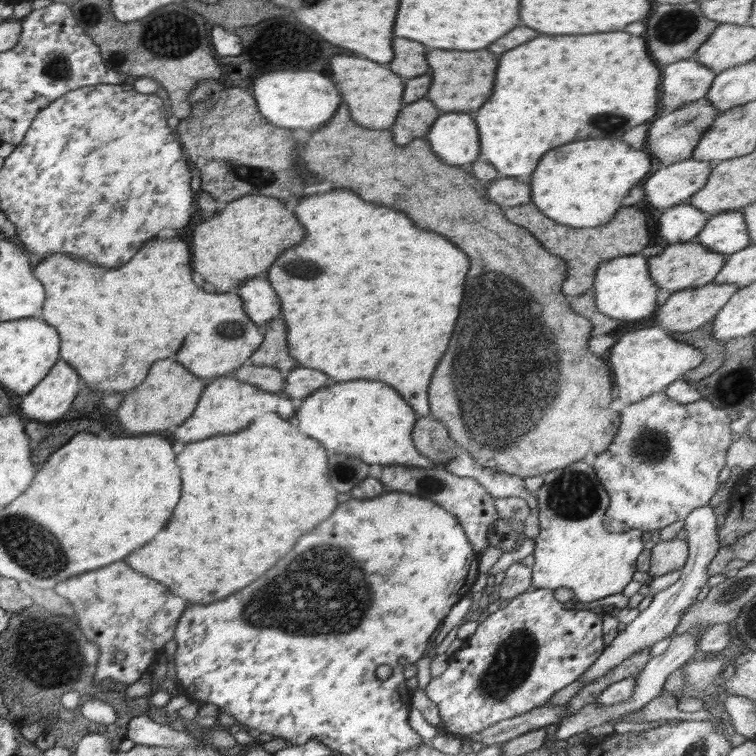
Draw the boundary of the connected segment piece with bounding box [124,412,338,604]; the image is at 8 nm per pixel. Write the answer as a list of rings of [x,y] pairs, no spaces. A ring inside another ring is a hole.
[[[272,412],[256,418],[245,430],[240,430],[236,434],[214,436],[214,438],[206,438],[202,442],[186,444],[182,454],[178,454],[176,464],[182,468],[182,498],[180,498],[180,504],[174,508],[172,518],[168,520],[166,528],[160,530],[146,546],[142,546],[134,554],[126,556],[124,562],[130,568],[138,570],[140,574],[146,574],[152,580],[156,580],[160,584],[166,584],[172,594],[188,598],[194,604],[210,604],[210,602],[222,600],[222,598],[246,588],[250,582],[254,582],[256,578],[266,574],[266,570],[270,570],[282,556],[286,556],[292,550],[292,546],[298,542],[298,538],[304,534],[304,530],[312,530],[314,526],[324,522],[338,506],[338,500],[336,500],[338,492],[328,482],[328,456],[326,456],[326,450],[320,446],[320,442],[314,442],[314,438],[310,438],[306,434],[300,434],[293,422],[288,419],[282,419]]]

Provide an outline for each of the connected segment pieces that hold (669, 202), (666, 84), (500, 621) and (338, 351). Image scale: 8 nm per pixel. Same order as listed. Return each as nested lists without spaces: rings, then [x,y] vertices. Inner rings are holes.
[[[690,157],[660,168],[644,184],[644,192],[650,204],[658,208],[670,208],[686,202],[706,184],[716,163]]]
[[[692,58],[666,66],[662,72],[664,110],[672,112],[686,103],[704,98],[716,75],[716,71]]]
[[[541,588],[533,591],[526,591],[514,598],[508,600],[508,605],[505,608],[499,608],[494,613],[490,613],[488,617],[482,622],[478,623],[478,628],[472,634],[464,640],[460,650],[454,653],[454,656],[450,657],[448,663],[448,669],[438,676],[438,678],[432,678],[432,680],[426,686],[425,693],[427,697],[435,702],[438,706],[438,712],[440,712],[440,720],[442,720],[443,730],[451,732],[456,736],[464,736],[468,734],[476,734],[480,730],[488,728],[500,721],[505,721],[508,718],[514,718],[515,716],[529,713],[533,708],[542,706],[557,693],[558,690],[568,686],[574,681],[578,681],[582,674],[586,673],[586,670],[590,669],[592,663],[602,654],[604,647],[604,638],[602,638],[602,615],[595,613],[594,610],[578,610],[568,609],[564,606],[563,602],[558,602],[557,598],[554,598],[554,590]]]
[[[334,190],[334,192],[310,196],[296,206],[296,216],[304,224],[304,228],[308,230],[308,236],[298,246],[292,246],[290,250],[286,250],[270,266],[270,272],[266,278],[282,302],[280,316],[288,324],[289,355],[296,358],[302,366],[322,370],[334,382],[364,378],[364,380],[380,380],[384,384],[390,384],[402,394],[402,398],[408,402],[409,406],[414,408],[418,418],[430,415],[428,384],[430,384],[430,378],[432,378],[442,354],[446,352],[452,328],[458,320],[460,304],[464,298],[464,282],[466,282],[466,274],[470,268],[470,258],[458,246],[454,246],[448,238],[444,238],[442,234],[434,234],[432,230],[420,230],[418,226],[414,226],[414,222],[406,214],[402,214],[398,210],[390,210],[386,206],[376,206],[372,202],[364,202],[360,196],[356,196],[350,190]],[[338,282],[340,282],[340,290],[332,290]]]

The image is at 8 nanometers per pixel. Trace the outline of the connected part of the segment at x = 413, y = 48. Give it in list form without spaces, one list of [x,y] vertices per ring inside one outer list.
[[[408,38],[394,40],[394,60],[390,62],[390,70],[394,74],[410,80],[414,76],[422,76],[428,72],[426,66],[426,46]]]

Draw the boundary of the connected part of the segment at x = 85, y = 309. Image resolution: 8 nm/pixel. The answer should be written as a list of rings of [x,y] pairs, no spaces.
[[[150,240],[126,266],[118,270],[96,268],[98,264],[68,258],[64,253],[38,258],[34,274],[46,282],[45,293],[48,295],[46,306],[42,305],[40,319],[50,323],[62,340],[60,360],[72,364],[88,386],[116,392],[136,388],[156,360],[168,358],[178,350],[176,360],[200,378],[228,376],[247,364],[264,340],[264,328],[248,318],[244,312],[244,301],[235,290],[210,294],[200,290],[192,282],[190,258],[190,246],[182,240]]]

